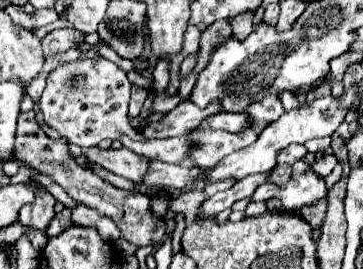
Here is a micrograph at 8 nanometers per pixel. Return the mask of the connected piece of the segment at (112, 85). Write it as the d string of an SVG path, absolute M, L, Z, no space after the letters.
M78 58L74 62L60 64L56 70L48 74L46 88L40 98L40 110L44 114L46 126L54 128L62 138L76 146L88 148L96 146L100 140L120 140L122 146L152 160L160 158L172 164L184 162L188 158L188 152L192 150L192 142L186 136L150 140L144 134L134 132L134 128L128 122L130 90L132 84L126 78L126 72L118 68L114 62L106 58Z

